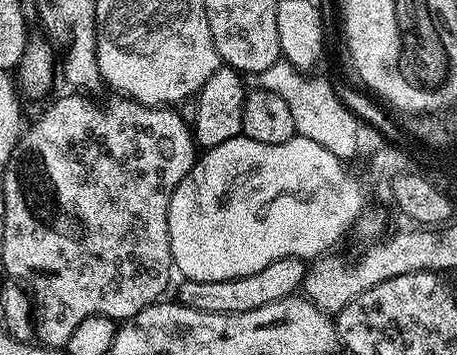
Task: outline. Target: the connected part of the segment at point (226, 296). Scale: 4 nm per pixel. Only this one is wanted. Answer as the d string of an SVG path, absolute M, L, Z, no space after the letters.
M285 257L284 259L276 259L276 263L268 263L268 267L264 267L264 271L256 271L256 275L248 275L240 279L228 279L227 281L183 280L176 297L181 304L192 307L196 311L208 311L209 313L243 313L244 311L256 311L256 307L264 307L264 303L276 303L276 299L295 296L302 288L302 281L306 278L307 268L307 262L303 258Z

